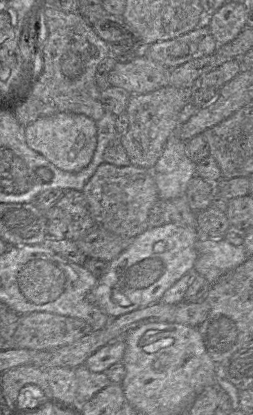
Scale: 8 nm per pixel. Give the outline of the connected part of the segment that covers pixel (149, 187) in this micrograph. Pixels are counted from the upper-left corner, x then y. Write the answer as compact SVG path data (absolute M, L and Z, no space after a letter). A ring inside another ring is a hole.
M101 163L83 187L82 192L97 226L125 238L134 238L151 228L148 224L148 215L160 200L151 169L132 164L118 167Z

